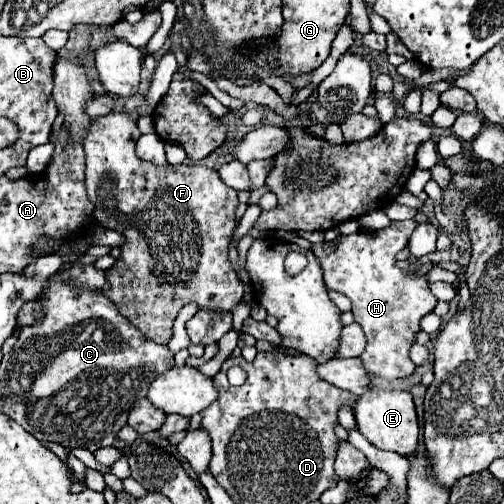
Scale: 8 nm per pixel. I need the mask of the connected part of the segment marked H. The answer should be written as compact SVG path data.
M414 220L392 222L392 226L382 232L338 236L332 244L322 242L312 246L312 252L324 270L324 284L352 302L354 322L358 322L366 334L366 350L360 354L364 370L386 380L408 378L414 372L416 366L410 360L408 350L416 342L420 320L430 314L438 302L428 284L432 266L418 266L420 274L408 274L396 266L396 254L406 246L416 226Z

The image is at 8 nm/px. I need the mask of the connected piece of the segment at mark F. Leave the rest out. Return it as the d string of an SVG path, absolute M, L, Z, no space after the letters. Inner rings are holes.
M112 112L96 118L92 134L88 134L88 142L84 142L86 190L96 206L94 218L104 228L118 230L126 240L120 246L120 258L106 270L108 288L104 288L102 294L118 306L120 314L134 324L146 340L168 344L172 338L172 324L186 304L194 302L202 310L232 312L242 302L242 284L228 262L228 244L236 228L238 196L236 190L220 180L216 170L202 164L156 166L140 160L134 152L136 138L140 138L136 122L124 112Z

